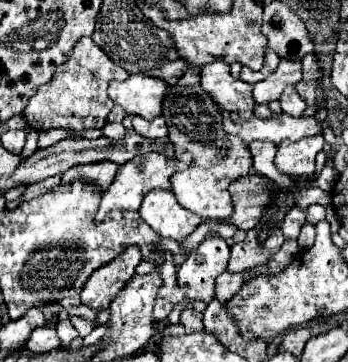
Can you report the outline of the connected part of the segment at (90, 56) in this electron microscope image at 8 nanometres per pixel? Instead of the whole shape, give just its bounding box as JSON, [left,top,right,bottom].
[23,37,129,131]

